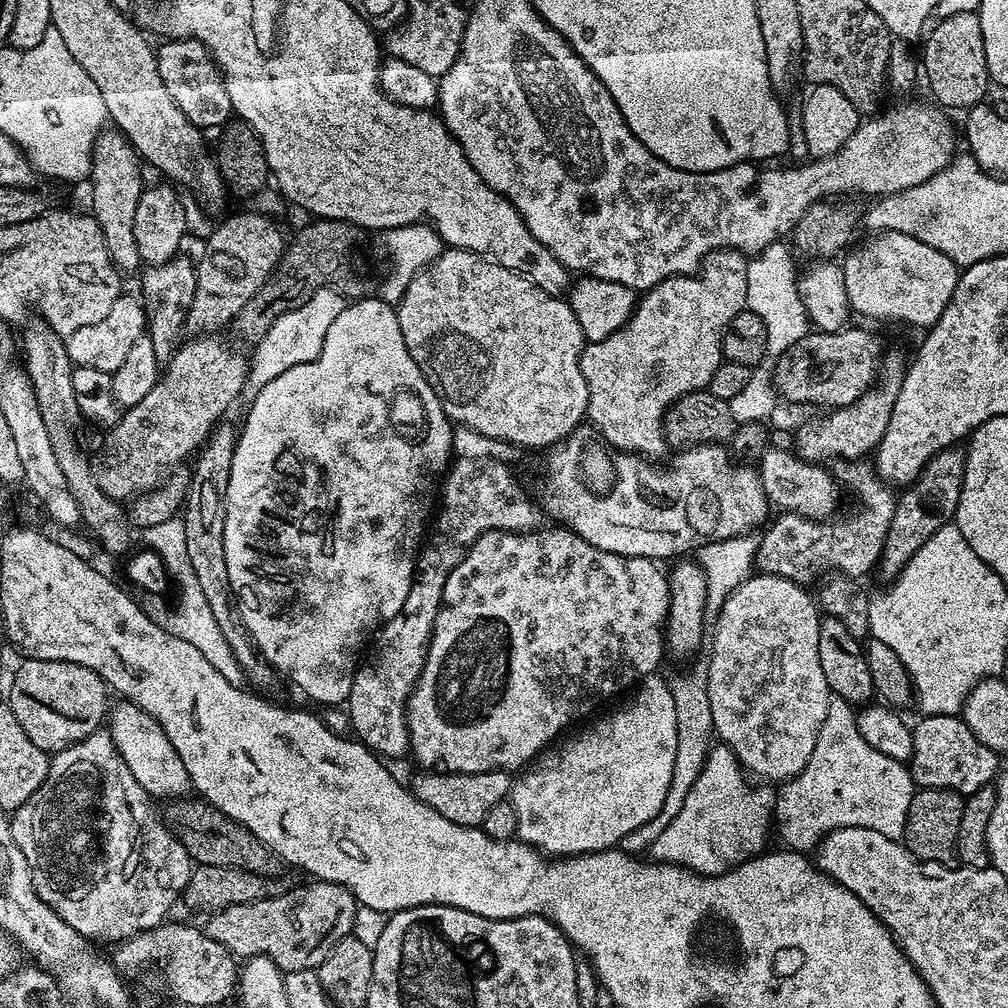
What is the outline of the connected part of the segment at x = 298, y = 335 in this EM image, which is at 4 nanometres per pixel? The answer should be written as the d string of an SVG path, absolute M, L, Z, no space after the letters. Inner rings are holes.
M323 288L306 302L302 302L298 310L290 310L290 314L282 314L282 318L278 318L278 322L274 322L274 326L266 330L266 338L262 338L251 349L243 399L251 402L260 393L262 386L266 386L266 382L274 382L274 378L290 370L290 366L302 366L306 362L314 362L314 358L320 356L330 325L338 318L338 314L342 314L345 303L345 297L340 293L332 288Z

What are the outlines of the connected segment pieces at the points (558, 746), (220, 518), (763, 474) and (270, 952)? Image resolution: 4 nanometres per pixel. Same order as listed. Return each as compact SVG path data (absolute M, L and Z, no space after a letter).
M660 674L645 676L635 692L629 708L620 708L586 725L573 736L557 739L513 779L510 799L518 818L516 836L525 844L539 848L552 858L604 852L616 848L626 834L638 830L638 826L646 826L646 822L662 810L666 790L670 790L670 774L674 774L674 754L678 754L674 694L671 683L667 679L664 681Z
M220 422L209 433L206 443L195 455L196 465L190 468L188 499L184 501L182 519L186 526L186 551L190 553L190 566L198 577L202 595L210 605L210 611L222 629L238 666L242 666L244 679L257 693L269 694L282 683L282 677L260 652L259 643L252 637L240 613L236 595L232 592L232 572L228 569L226 533L224 531L224 507L226 490L230 482L230 470L234 462L234 450L238 435L237 425Z
M768 446L759 453L758 471L760 481L764 487L764 493L768 499L769 505L773 509L780 512L793 512L799 516L805 516L811 520L828 520L837 515L836 507L840 504L840 492L842 493L841 485L838 483L835 475L827 472L827 467L821 466L819 463L811 460L802 460L795 451L787 452L786 450L778 450L777 448Z
M313 879L312 884L304 884L301 888L289 887L288 891L280 896L265 896L258 902L246 902L245 904L231 904L220 912L213 912L202 924L202 930L214 942L226 946L228 951L237 958L251 958L253 956L265 956L278 966L281 972L297 972L298 970L315 970L322 961L334 950L342 938L352 935L354 926L354 914L357 910L356 899L350 890L341 884Z

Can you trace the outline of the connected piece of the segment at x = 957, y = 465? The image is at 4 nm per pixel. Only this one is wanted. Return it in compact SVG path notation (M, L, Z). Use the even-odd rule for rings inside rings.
M960 446L944 448L918 474L916 481L907 485L897 495L894 518L890 518L890 530L886 534L886 542L882 546L882 554L878 572L887 578L900 575L910 558L922 550L924 543L942 526L953 523L958 510L958 498L962 494L962 478L964 477L964 453Z

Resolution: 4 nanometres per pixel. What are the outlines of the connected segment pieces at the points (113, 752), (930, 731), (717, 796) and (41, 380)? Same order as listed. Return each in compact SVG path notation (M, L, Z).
M97 730L90 733L86 738L82 738L77 744L71 744L69 748L64 748L62 751L55 753L48 761L48 773L42 782L42 786L38 786L38 790L34 790L34 794L30 794L30 798L26 798L26 802L22 807L11 813L10 821L13 838L19 841L21 850L33 869L32 874L33 882L36 885L36 893L74 930L80 932L81 935L92 942L99 942L98 940L119 942L128 940L140 932L157 928L169 919L168 911L171 910L172 903L181 899L184 888L190 882L194 861L190 858L186 846L182 846L180 839L172 835L172 830L162 819L161 813L159 816L152 809L151 803L153 804L153 801L148 793L142 790L142 786L138 786L138 778L134 778L134 774L130 774L130 766L126 766L126 762L122 762L122 754L118 754L114 738L107 730Z
M959 715L924 716L914 724L912 737L914 750L910 771L920 788L945 788L966 798L974 790L989 787L998 775L1001 757L983 744Z
M723 742L717 743L709 751L702 774L694 782L690 794L686 794L682 810L678 810L677 816L670 818L670 826L662 830L662 835L654 838L650 849L651 859L661 864L682 864L685 868L703 873L704 876L721 876L723 872L761 855L769 847L768 831L771 833L774 828L776 792L768 789L771 788L768 786L751 788L747 779L749 777L741 768L736 753Z
M43 322L32 324L22 336L22 360L36 391L38 406L42 410L42 420L46 423L50 444L54 448L54 458L66 477L70 494L78 504L81 523L85 529L112 554L122 553L132 542L134 529L128 522L127 513L121 503L104 493L100 486L95 467L88 462L87 454L78 446L76 434L83 416L76 401L76 391L72 381L73 363L68 357L68 345Z

